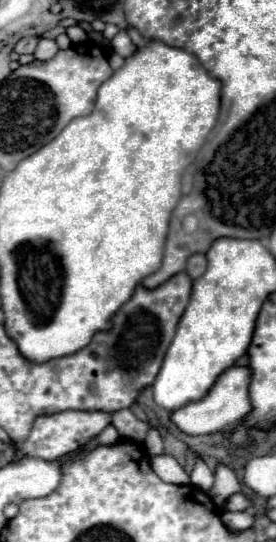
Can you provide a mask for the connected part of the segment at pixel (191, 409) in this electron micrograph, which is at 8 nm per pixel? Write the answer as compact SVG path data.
M231 366L229 370L225 370L219 380L215 382L215 386L209 390L209 394L199 400L199 402L191 402L179 410L173 412L173 422L179 426L181 432L185 434L211 434L211 432L219 432L225 430L227 426L235 426L239 424L251 410L251 400L249 400L249 384L251 384L251 368L249 366Z

